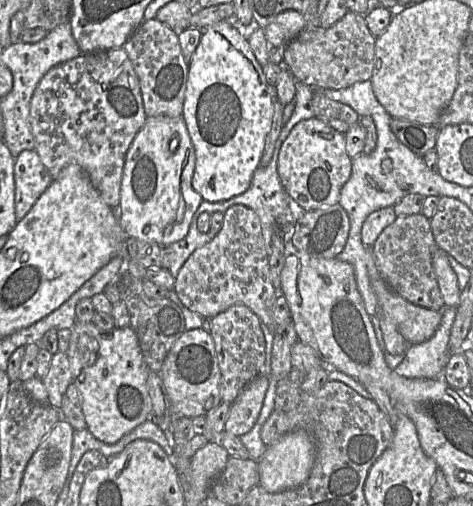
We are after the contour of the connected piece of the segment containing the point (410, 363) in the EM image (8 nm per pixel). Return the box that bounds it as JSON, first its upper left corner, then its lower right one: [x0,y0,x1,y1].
[394,306,456,379]

